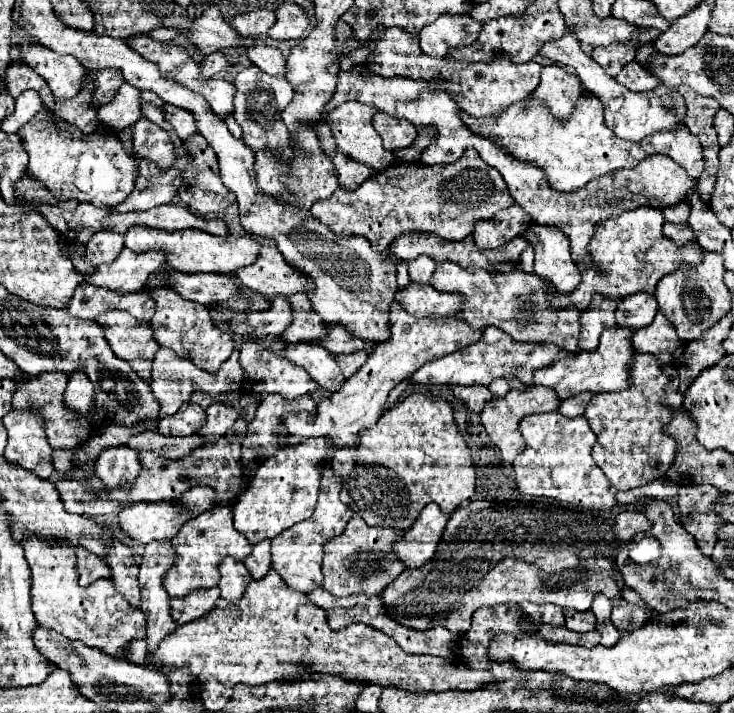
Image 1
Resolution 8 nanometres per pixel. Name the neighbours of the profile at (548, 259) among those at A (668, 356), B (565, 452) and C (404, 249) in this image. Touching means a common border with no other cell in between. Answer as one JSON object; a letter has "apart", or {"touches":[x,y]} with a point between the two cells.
{"A":"apart","B":"apart","C":{"touches":[524,240]}}

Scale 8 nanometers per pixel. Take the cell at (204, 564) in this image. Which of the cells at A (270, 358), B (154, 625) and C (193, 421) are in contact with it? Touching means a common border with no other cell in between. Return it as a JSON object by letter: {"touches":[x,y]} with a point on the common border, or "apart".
{"A":"apart","B":{"touches":[168,570]},"C":"apart"}

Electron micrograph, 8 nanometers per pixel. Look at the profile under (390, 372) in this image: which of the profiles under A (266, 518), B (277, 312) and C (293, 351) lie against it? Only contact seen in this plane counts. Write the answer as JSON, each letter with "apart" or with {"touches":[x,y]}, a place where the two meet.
{"A":{"touches":[306,441]},"B":"apart","C":{"touches":[340,388]}}

